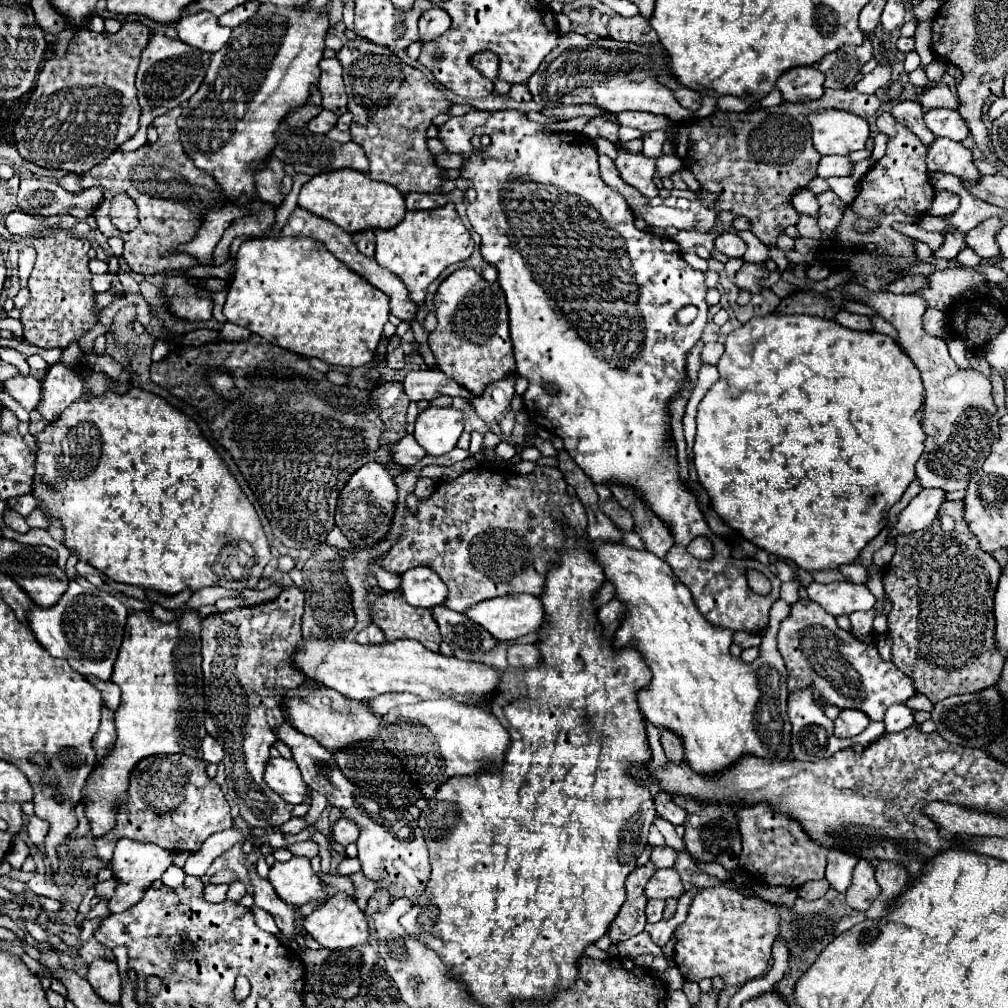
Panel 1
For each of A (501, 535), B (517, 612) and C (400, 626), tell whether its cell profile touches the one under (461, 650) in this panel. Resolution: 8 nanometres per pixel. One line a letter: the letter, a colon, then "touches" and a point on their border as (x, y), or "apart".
A: touches (452, 609)
B: touches (481, 626)
C: touches (437, 624)

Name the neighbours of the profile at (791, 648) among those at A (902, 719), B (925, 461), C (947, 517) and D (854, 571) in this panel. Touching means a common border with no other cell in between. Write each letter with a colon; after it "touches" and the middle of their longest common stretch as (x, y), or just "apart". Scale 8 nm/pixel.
A: touches (890, 706)
B: apart
C: touches (905, 674)
D: apart

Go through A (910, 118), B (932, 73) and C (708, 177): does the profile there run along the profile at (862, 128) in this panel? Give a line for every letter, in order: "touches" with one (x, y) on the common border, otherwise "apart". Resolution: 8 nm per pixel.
A: apart
B: apart
C: touches (829, 108)

